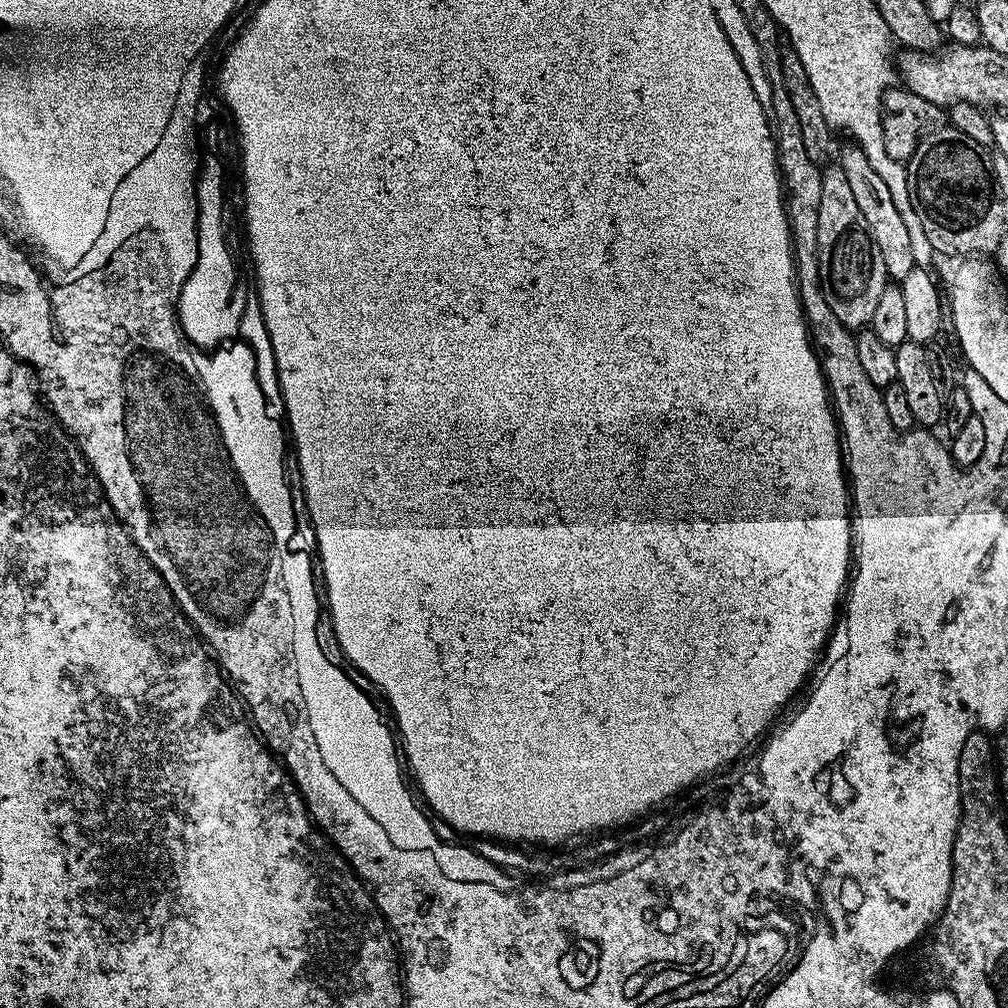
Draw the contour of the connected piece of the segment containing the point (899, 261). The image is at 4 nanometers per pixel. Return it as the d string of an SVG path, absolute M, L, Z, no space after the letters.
M858 147L844 148L838 156L838 163L842 170L846 170L846 178L850 181L850 187L862 215L866 217L866 226L882 254L882 262L888 271L889 281L899 282L910 274L918 266L914 250L910 246L910 230L906 230L906 222L902 222L902 214L898 214L898 206L894 206L894 197L886 187L886 182L878 178L878 170L870 166L866 154Z

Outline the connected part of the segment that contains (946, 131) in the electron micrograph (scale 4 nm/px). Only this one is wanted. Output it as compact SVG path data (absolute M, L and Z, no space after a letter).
M951 126L933 127L921 136L914 154L906 161L910 202L930 238L933 253L955 258L976 258L981 254L995 253L998 242L1006 230L1006 218L1002 214L1002 198L996 193L989 161L984 160L982 148L966 134Z

